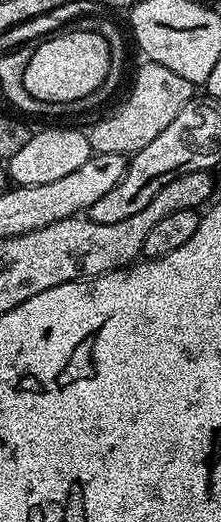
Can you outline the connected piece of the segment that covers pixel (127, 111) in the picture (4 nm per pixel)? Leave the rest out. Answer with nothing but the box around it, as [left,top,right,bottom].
[87,62,195,157]

